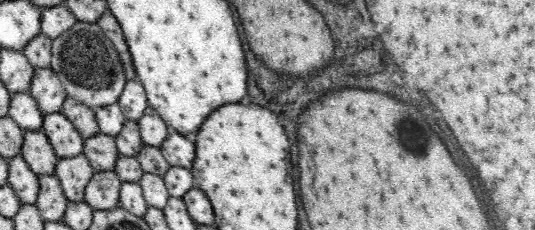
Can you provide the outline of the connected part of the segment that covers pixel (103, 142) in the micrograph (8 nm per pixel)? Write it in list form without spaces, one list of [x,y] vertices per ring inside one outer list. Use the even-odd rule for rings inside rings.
[[[104,133],[86,138],[83,140],[83,154],[90,161],[95,172],[114,171],[116,160],[120,154],[118,152],[115,137],[108,136]]]

